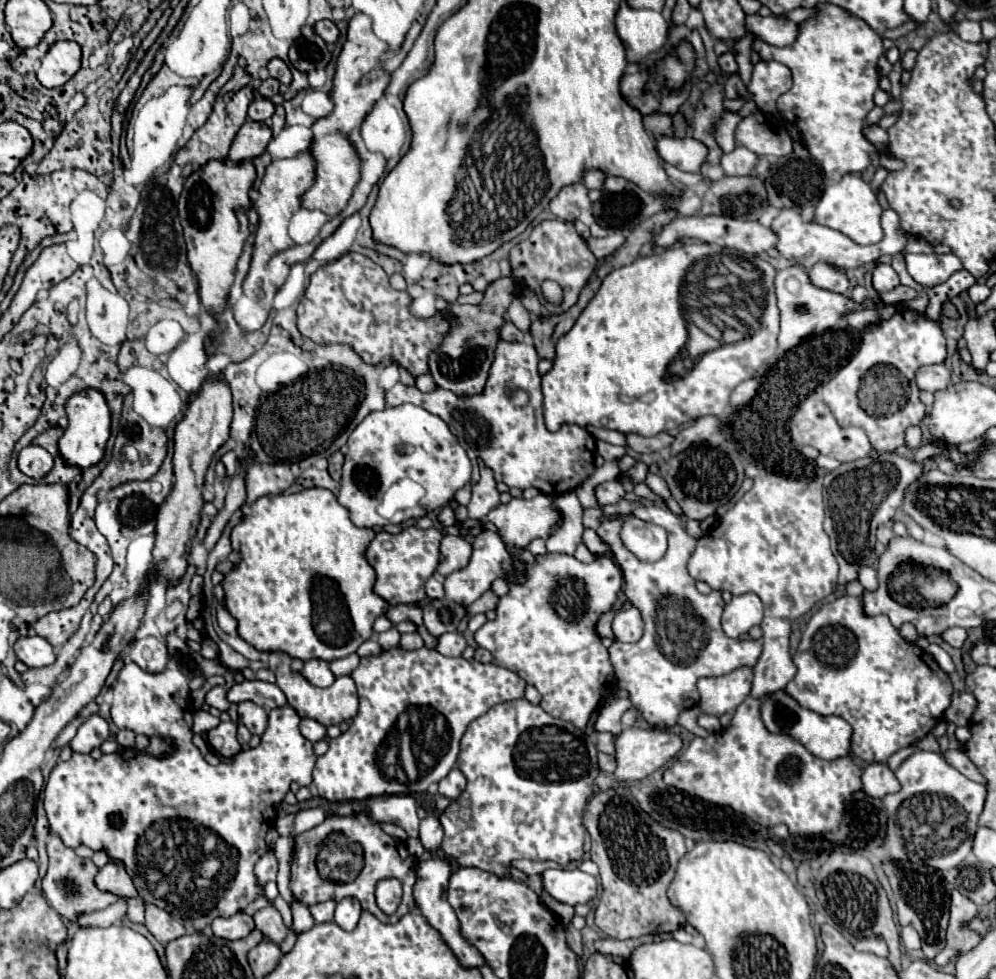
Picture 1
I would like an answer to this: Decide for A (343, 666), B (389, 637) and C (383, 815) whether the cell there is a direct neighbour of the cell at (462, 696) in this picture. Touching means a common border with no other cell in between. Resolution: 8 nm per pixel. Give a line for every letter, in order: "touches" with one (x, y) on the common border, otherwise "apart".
A: touches (355, 667)
B: touches (391, 647)
C: touches (374, 797)

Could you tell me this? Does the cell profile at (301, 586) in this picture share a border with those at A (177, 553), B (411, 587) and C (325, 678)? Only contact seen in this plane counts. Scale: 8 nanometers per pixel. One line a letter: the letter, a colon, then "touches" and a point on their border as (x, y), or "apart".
A: apart
B: touches (375, 573)
C: touches (317, 658)

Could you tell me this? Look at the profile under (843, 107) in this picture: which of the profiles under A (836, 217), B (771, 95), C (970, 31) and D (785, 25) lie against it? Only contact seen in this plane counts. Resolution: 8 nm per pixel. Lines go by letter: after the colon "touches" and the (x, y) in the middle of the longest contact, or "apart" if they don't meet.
A: touches (845, 175)
B: touches (788, 88)
C: apart
D: touches (790, 42)

